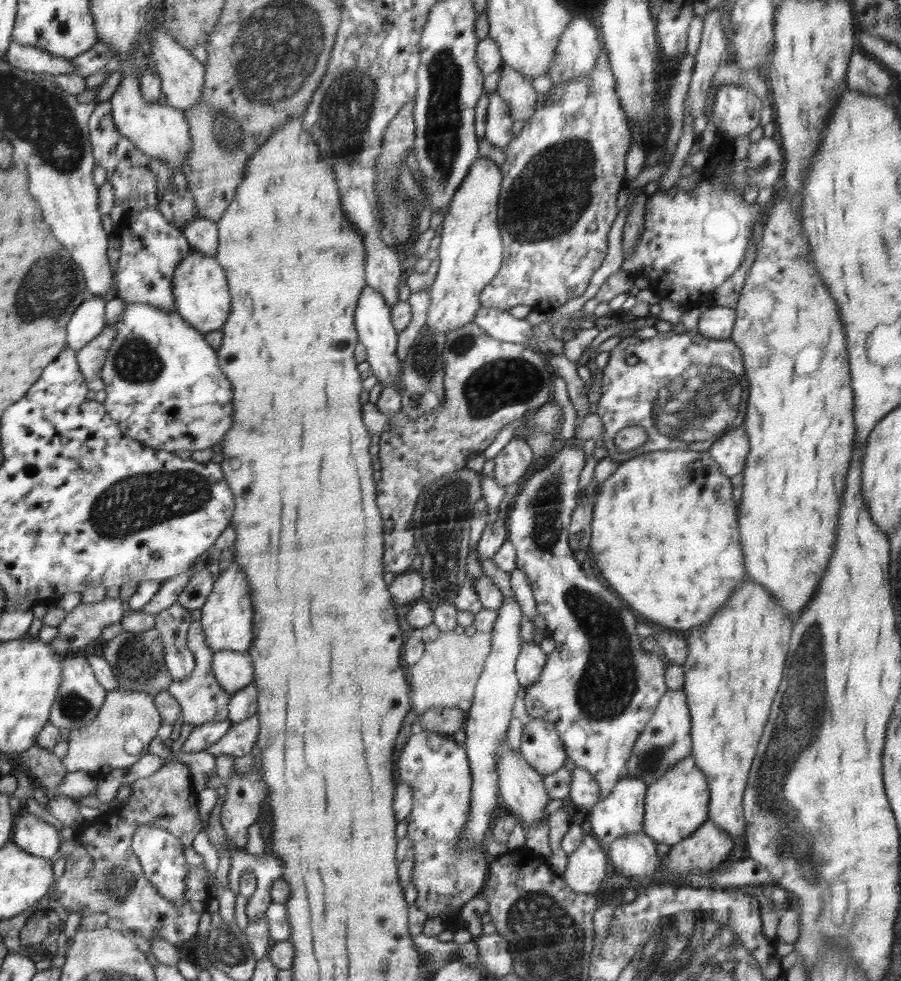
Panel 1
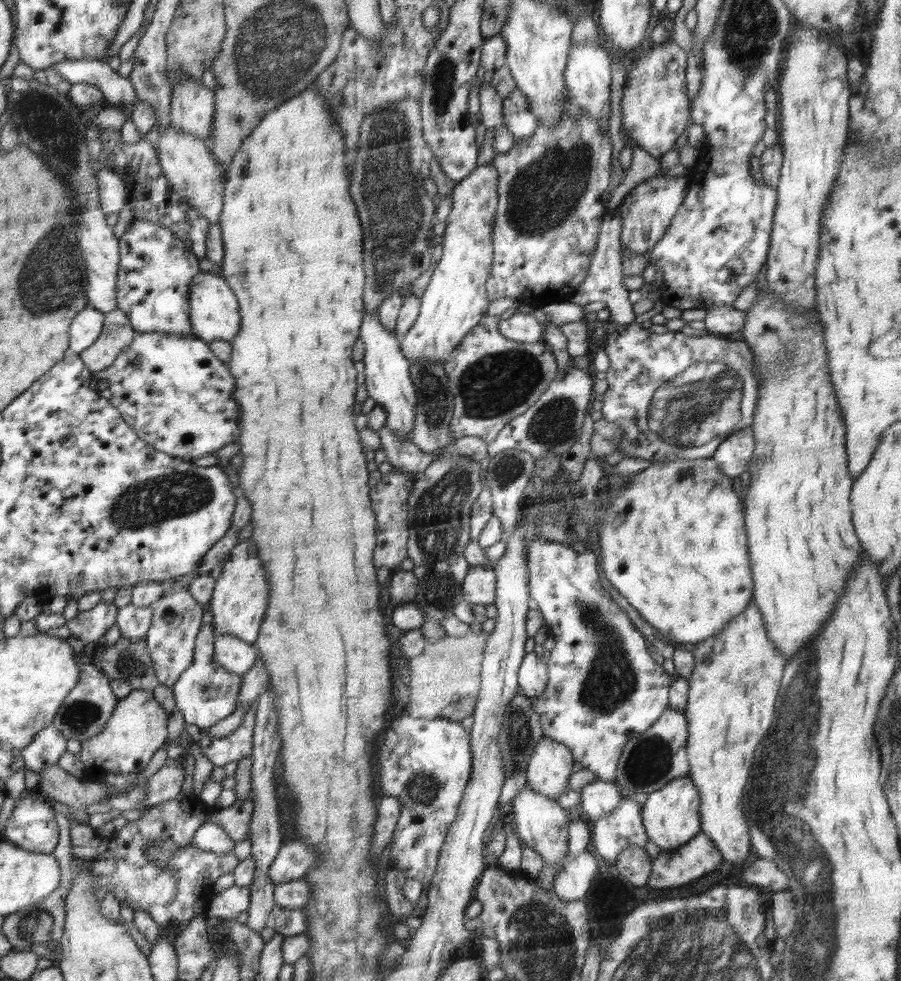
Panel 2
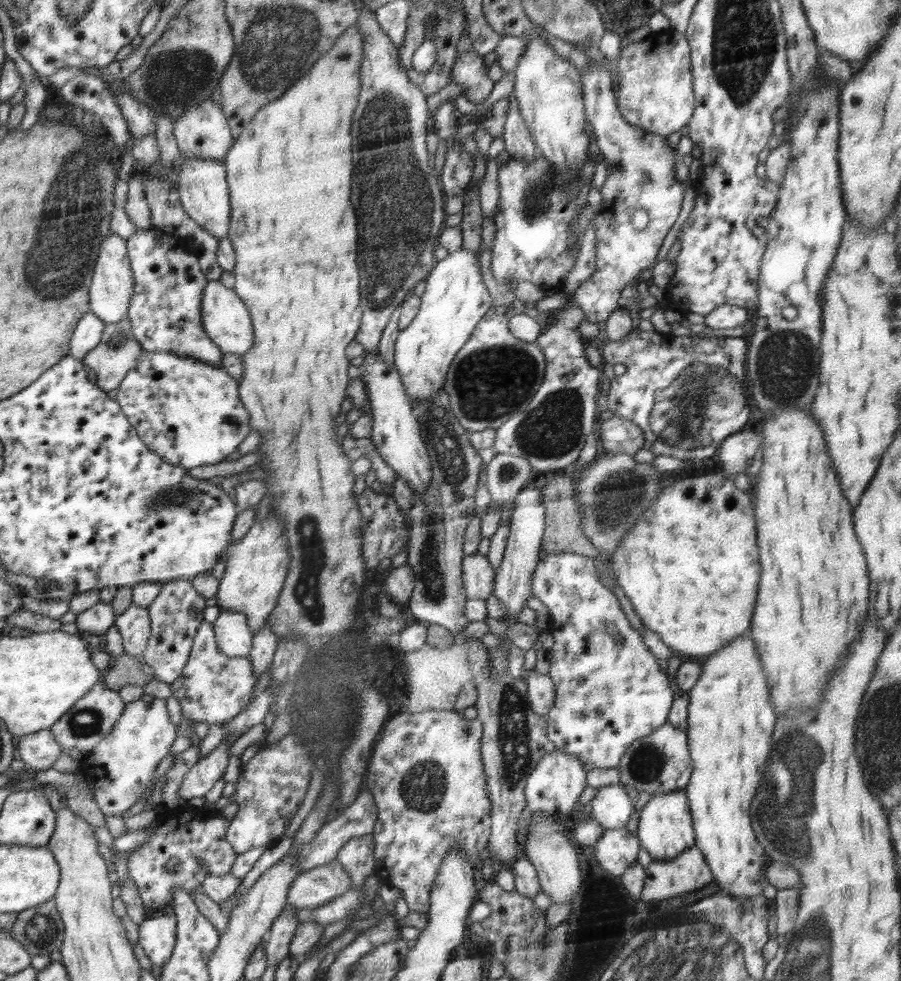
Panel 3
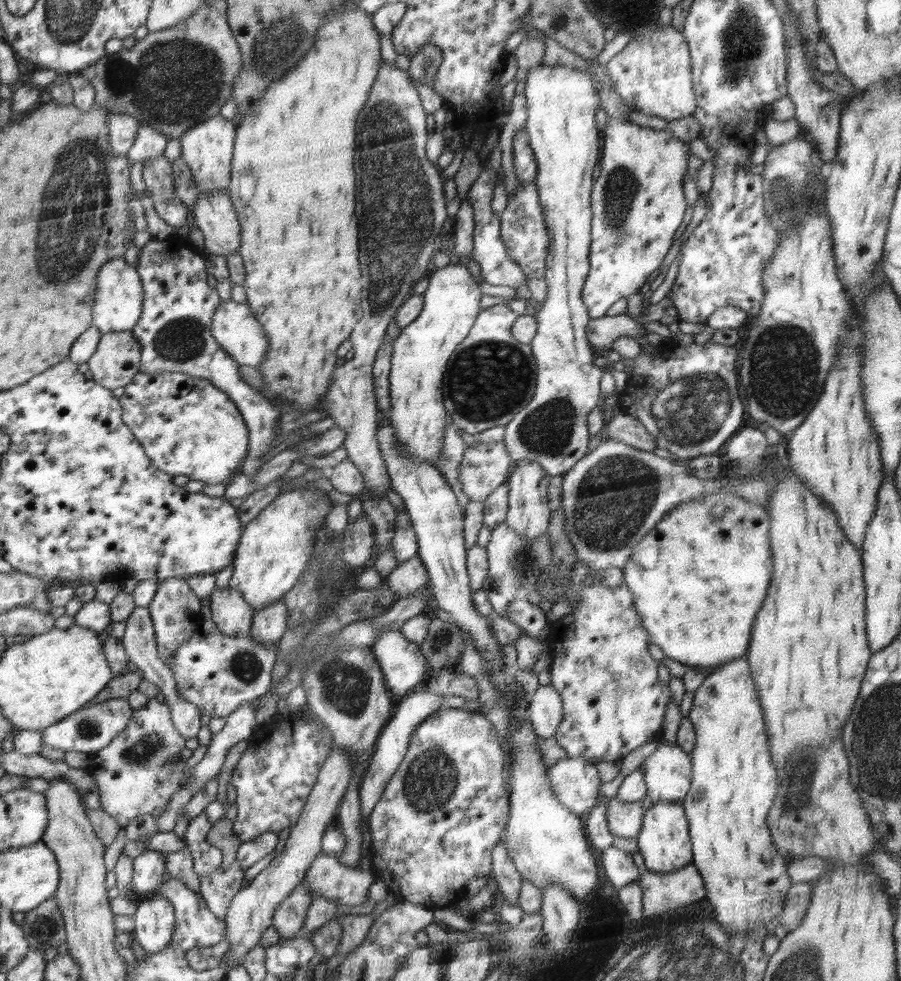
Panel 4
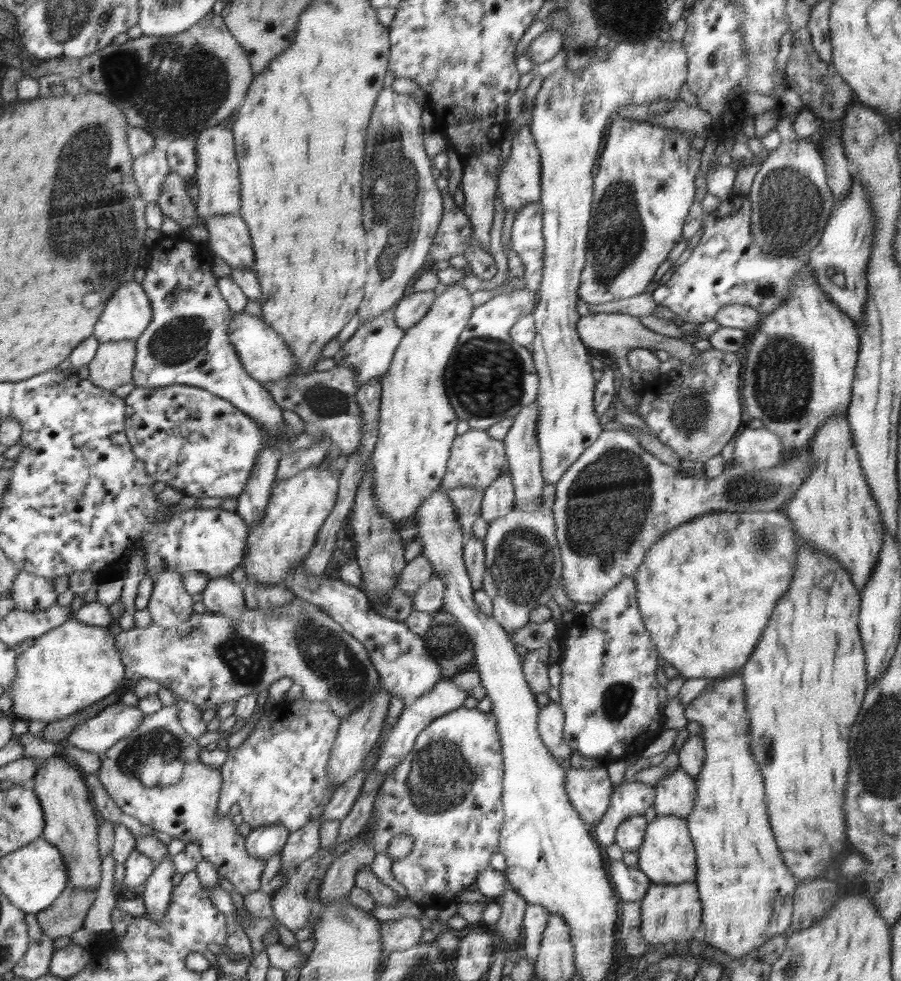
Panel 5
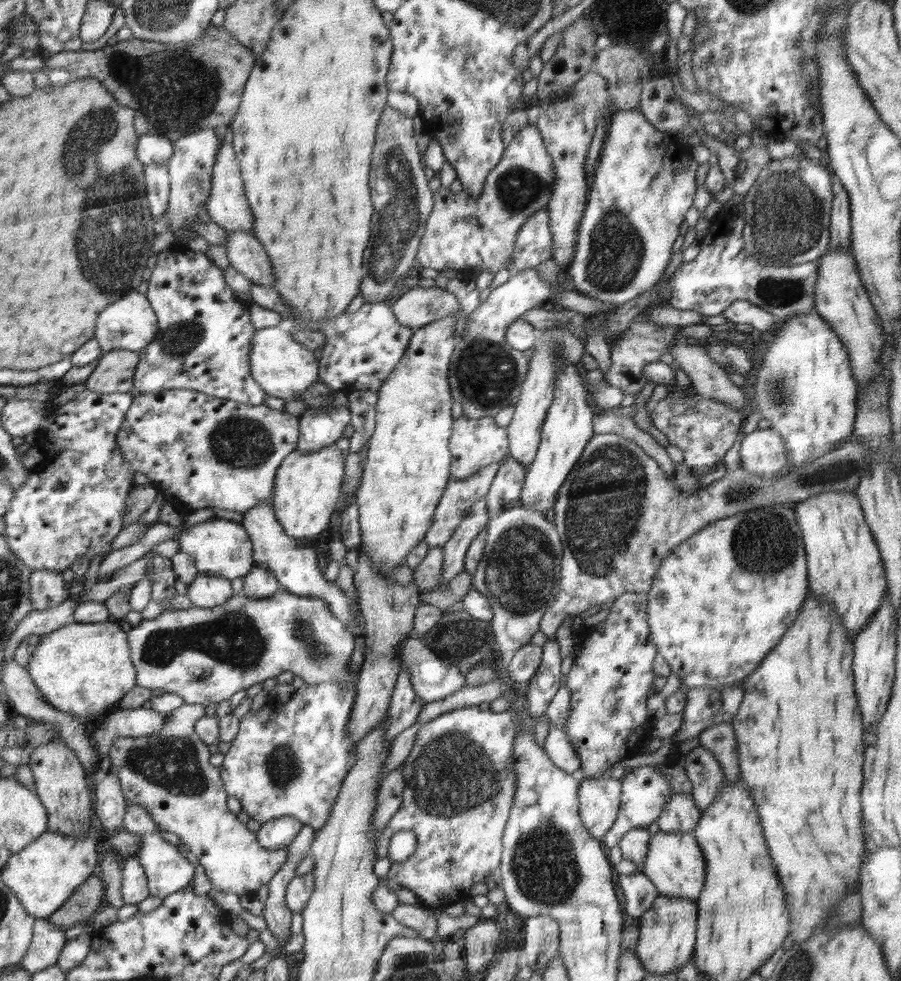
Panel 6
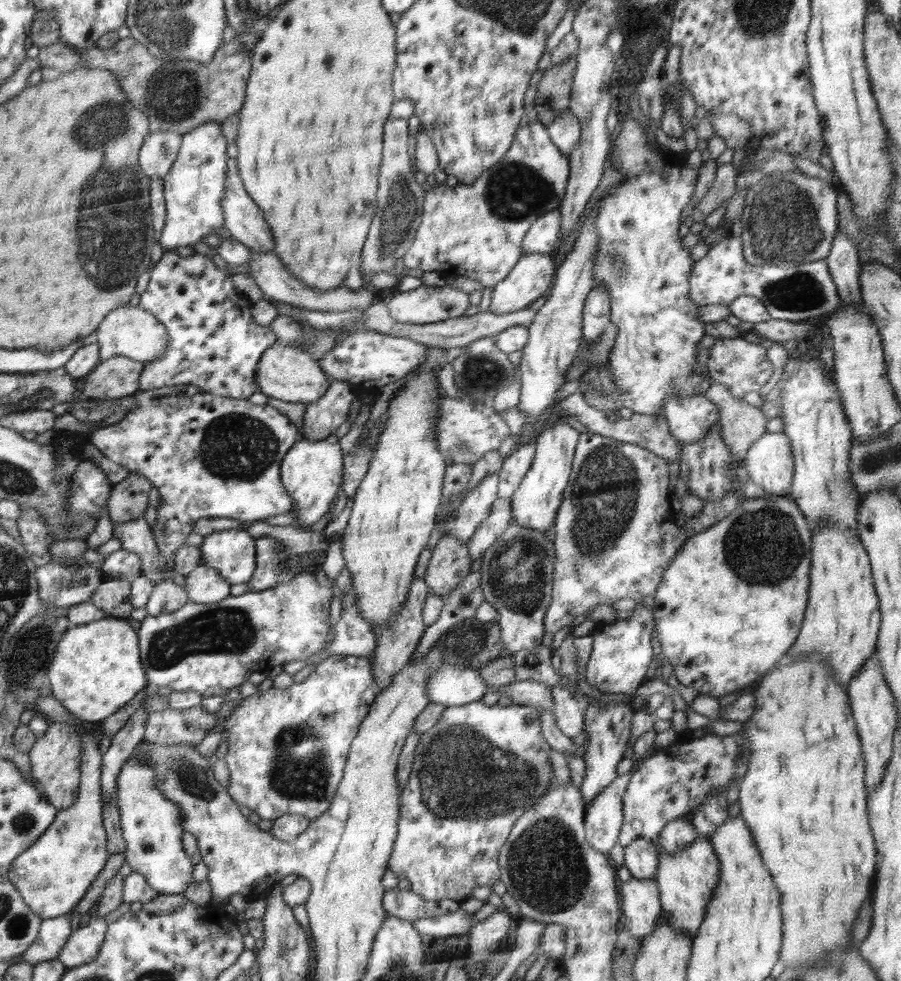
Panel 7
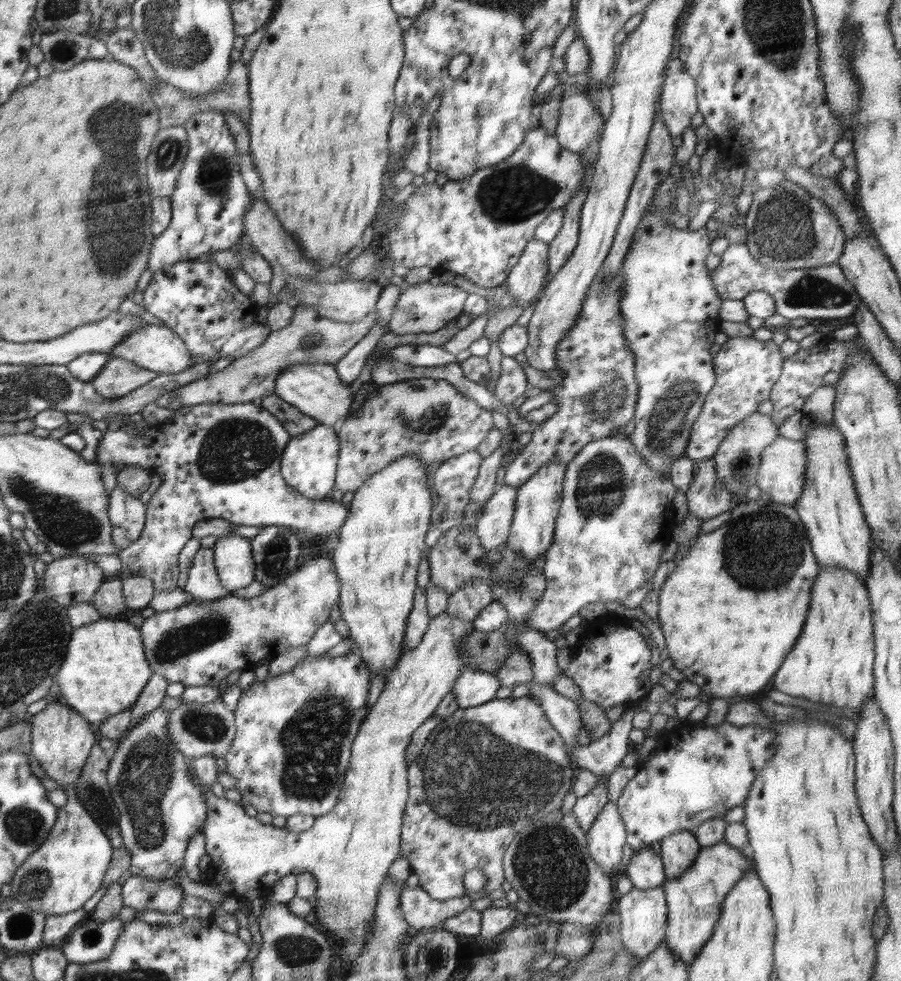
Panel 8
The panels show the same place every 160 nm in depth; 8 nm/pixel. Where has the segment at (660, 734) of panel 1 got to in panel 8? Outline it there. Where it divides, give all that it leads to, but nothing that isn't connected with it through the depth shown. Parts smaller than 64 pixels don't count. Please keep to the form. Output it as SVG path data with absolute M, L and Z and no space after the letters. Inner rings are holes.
M682 830L661 841L660 853L665 869L665 878L679 878L697 857L701 846L694 831Z

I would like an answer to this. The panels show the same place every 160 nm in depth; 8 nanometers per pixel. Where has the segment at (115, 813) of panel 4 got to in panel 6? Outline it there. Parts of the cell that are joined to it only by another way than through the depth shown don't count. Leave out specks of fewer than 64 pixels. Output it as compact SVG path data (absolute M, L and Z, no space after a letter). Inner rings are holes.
M182 703L182 706L165 714L166 723L158 735L114 739L113 746L109 750L110 772L118 777L127 806L137 804L147 808L157 827L166 832L174 832L180 838L181 844L186 844L192 854L199 858L208 880L211 880L211 890L208 894L214 895L221 890L241 896L250 894L250 890L258 890L260 884L271 882L273 876L286 864L287 848L261 847L256 833L246 830L246 826L238 822L236 815L230 814L226 806L229 794L224 792L225 786L222 786L221 774L218 774L218 767L210 764L211 750L208 750L205 741L196 732L198 720L205 716L205 707L202 703Z

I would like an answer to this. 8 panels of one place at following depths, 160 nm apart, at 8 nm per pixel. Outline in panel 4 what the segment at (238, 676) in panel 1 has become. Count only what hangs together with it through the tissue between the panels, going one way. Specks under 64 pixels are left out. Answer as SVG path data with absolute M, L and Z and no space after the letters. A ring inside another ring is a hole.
M216 588L210 598L212 619L217 629L230 637L246 637L251 634L254 611L248 602L230 588Z

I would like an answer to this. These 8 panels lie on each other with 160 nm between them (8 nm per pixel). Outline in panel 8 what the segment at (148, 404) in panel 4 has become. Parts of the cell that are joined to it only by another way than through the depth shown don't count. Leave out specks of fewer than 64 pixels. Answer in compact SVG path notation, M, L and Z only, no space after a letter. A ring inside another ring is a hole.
M251 401L248 402L236 402L232 404L224 404L220 402L203 402L202 404L195 404L194 406L183 406L178 413L175 413L170 419L164 420L162 426L158 423L155 425L147 424L147 422L135 422L136 425L132 427L128 421L120 425L108 428L104 433L102 440L98 443L96 460L100 465L105 462L123 463L126 466L134 465L143 469L146 469L151 474L158 474L161 478L161 485L157 488L157 491L153 493L152 498L148 501L146 507L146 514L148 518L145 520L145 528L141 532L141 535L130 546L118 554L122 562L122 575L130 577L145 576L152 579L153 588L156 591L166 591L177 588L177 580L180 578L180 552L184 550L184 546L189 542L192 536L192 527L197 522L211 518L222 518L232 522L233 524L242 526L268 526L268 525L284 525L291 527L292 529L298 529L306 534L328 536L332 532L336 532L338 528L345 524L345 520L349 516L349 508L347 508L342 501L333 500L312 500L301 492L294 490L290 484L286 482L281 475L281 456L288 446L290 439L290 433L285 429L280 420L277 419L268 409L264 409L261 406L255 406Z

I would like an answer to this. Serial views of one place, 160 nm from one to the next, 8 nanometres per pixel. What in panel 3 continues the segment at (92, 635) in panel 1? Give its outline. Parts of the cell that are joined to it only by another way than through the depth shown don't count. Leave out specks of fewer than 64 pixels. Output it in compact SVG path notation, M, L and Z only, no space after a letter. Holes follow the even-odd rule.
M99 601L78 614L72 628L78 634L104 635L112 626L115 626L116 618L111 604Z

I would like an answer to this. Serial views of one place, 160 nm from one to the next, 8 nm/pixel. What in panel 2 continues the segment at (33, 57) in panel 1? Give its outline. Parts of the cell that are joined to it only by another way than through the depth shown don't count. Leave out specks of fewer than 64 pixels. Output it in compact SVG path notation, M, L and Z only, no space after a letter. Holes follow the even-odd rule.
M96 59L63 60L54 70L70 83L88 83L97 86L112 107L133 110L138 98L132 81L118 75L108 62Z

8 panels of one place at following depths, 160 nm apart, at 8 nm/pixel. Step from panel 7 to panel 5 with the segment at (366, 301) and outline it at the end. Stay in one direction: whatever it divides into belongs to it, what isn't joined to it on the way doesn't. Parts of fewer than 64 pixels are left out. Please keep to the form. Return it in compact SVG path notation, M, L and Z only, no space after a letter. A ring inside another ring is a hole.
M239 215L211 216L205 223L205 245L215 257L220 257L231 268L252 270L255 266L252 237L245 219Z

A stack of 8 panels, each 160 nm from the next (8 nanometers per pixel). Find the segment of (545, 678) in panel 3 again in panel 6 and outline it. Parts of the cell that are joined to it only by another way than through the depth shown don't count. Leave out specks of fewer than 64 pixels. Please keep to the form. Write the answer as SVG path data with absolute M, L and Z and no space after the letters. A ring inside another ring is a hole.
M550 726L548 736L544 741L544 750L554 763L554 766L561 768L568 774L577 775L582 767L580 757L570 744L562 727Z

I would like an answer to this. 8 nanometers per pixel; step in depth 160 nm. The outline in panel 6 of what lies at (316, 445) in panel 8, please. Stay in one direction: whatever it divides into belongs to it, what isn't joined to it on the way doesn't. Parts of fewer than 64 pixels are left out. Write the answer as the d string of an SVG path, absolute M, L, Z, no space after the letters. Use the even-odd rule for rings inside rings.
M336 444L313 453L302 454L295 449L277 471L273 491L273 509L283 531L295 539L302 538L304 543L316 544L310 538L318 536L328 526L334 506L337 506L341 498L342 480L345 480L344 456Z

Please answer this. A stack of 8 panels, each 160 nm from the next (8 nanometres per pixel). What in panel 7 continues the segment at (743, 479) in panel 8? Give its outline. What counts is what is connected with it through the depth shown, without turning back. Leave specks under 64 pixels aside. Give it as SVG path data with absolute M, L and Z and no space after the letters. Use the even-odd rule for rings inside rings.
M712 381L706 396L719 410L720 433L735 463L738 456L744 462L748 449L767 434L768 419L762 411L742 398L734 398L731 392L718 382Z

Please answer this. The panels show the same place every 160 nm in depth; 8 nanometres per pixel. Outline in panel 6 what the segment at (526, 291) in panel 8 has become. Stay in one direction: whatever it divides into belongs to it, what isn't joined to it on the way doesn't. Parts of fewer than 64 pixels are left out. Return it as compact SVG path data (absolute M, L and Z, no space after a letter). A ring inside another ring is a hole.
M525 268L520 272L512 273L507 282L493 289L487 299L467 316L467 325L460 339L455 343L455 349L449 366L449 386L451 397L460 402L462 412L470 418L481 419L483 416L494 417L500 410L510 405L515 405L522 384L526 378L529 359L524 357L522 351L517 351L505 341L505 332L516 318L527 310L545 305L554 290L559 289L556 282L548 282L540 279L537 268Z

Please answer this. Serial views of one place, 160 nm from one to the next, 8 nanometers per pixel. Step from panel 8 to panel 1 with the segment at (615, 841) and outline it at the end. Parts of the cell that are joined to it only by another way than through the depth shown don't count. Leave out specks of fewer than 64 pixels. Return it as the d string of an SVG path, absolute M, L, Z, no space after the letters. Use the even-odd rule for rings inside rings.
M528 718L525 721L520 753L540 776L548 776L564 767L567 754L558 734L546 720Z

